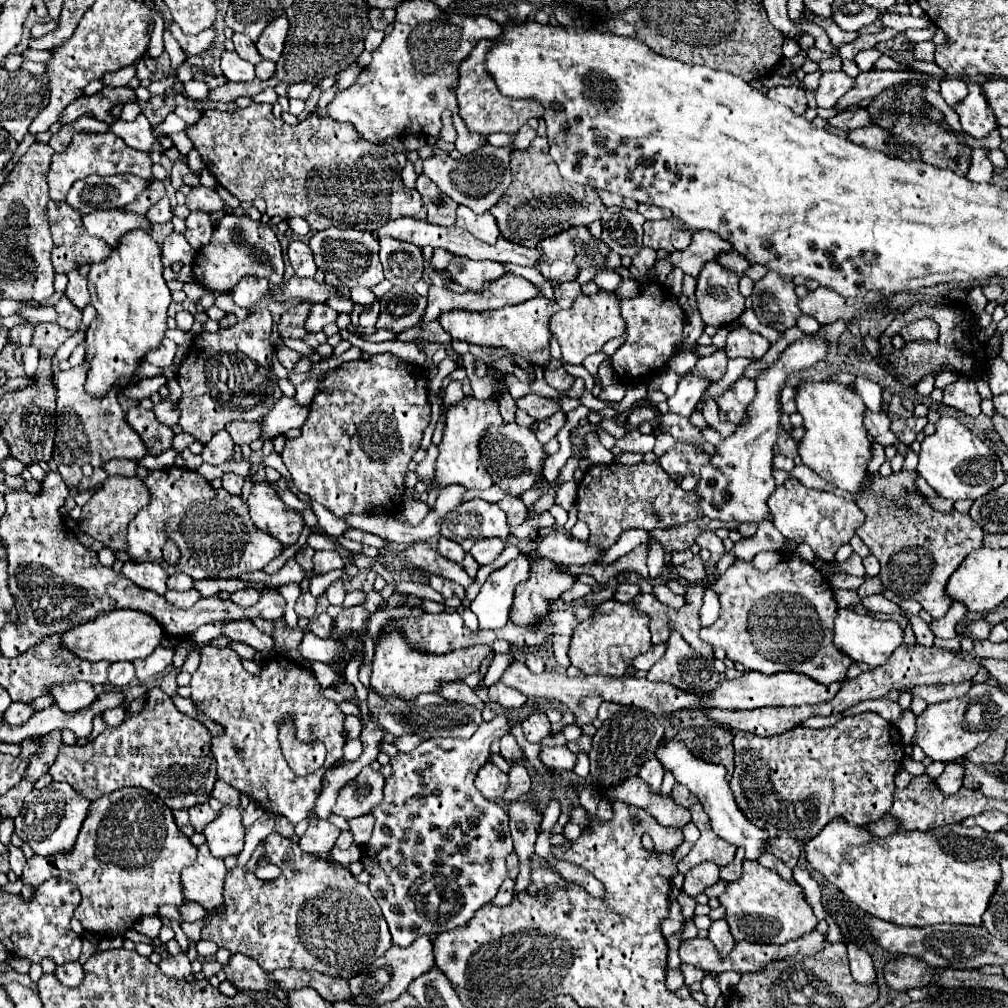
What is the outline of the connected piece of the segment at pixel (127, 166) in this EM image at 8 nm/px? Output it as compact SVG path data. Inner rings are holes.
M104 132L96 134L74 134L70 146L52 156L52 164L50 164L50 172L48 172L48 186L50 186L50 198L52 200L64 200L68 190L72 188L72 184L76 180L82 180L86 176L114 176L114 174L134 174L142 180L150 180L152 178L152 160L148 152L140 152L130 148L120 136L116 136L114 132Z

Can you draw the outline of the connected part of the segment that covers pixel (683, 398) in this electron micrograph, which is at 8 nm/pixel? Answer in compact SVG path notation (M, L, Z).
M686 374L678 384L676 394L672 394L668 398L670 412L674 412L674 414L692 414L692 410L696 408L698 400L702 398L702 394L704 394L704 390L708 386L710 386L708 380L692 376L692 374Z

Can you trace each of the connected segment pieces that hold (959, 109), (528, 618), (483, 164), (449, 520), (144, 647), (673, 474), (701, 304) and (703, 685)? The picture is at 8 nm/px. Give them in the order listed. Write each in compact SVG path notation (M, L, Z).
M968 82L968 94L954 106L954 110L960 116L962 128L974 138L984 138L990 130L998 126L980 82Z
M550 558L534 560L530 564L528 580L516 588L510 620L522 626L536 624L538 616L550 610L550 600L556 600L562 592L572 590L576 580L578 576L562 570L562 564L552 562Z
M486 144L484 148L472 154L460 156L458 160L450 158L450 154L446 152L440 152L424 160L424 174L432 182L436 182L438 188L454 202L468 206L476 214L482 214L490 210L510 186L510 152L512 152L510 146L496 148L492 144Z
M472 498L446 516L442 522L442 536L458 542L466 552L482 538L496 536L504 540L508 536L506 514L498 504Z
M118 610L108 612L106 616L98 616L98 620L90 620L78 628L72 628L70 632L62 634L62 644L70 648L74 654L98 662L118 662L118 660L138 660L146 658L154 652L154 648L160 646L160 640L164 638L164 628L146 612L138 610Z
M676 442L674 448L660 458L660 466L680 488L694 490L700 466L706 464L706 460L710 460L710 454L706 454L700 444Z
M706 262L696 284L696 300L702 320L712 326L726 326L744 312L744 296L738 292L740 276L718 262Z
M678 632L668 638L664 656L648 670L648 680L670 682L686 692L710 692L718 686L718 672L714 664L694 654L694 650L682 640Z

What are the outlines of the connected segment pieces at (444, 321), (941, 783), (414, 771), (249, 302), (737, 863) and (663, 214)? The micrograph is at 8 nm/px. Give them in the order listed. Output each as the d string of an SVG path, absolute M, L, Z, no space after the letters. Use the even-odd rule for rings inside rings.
M536 296L534 300L526 300L522 304L506 306L500 310L488 310L488 312L468 312L468 310L448 310L442 312L438 318L440 326L454 338L454 340L464 340L470 344L480 344L480 346L500 346L510 350L516 356L526 358L530 364L546 366L550 362L550 316L558 312L558 304L544 298Z
M954 762L954 764L946 764L946 770L942 772L942 776L936 780L938 788L950 796L950 794L956 794L960 788L962 788L962 780L964 780L964 764L960 762Z
M530 702L522 708L508 710L508 714L494 716L490 722L482 722L472 738L432 738L408 754L398 752L390 758L392 774L384 784L384 800L370 812L374 816L374 830L370 840L362 844L360 862L364 872L370 874L368 888L382 908L394 944L404 948L424 934L434 936L454 930L466 924L480 906L496 896L502 880L508 876L506 856L512 852L508 814L476 790L474 776L488 762L490 744L510 734L512 722L522 724L524 718L538 710L540 704Z
M246 278L246 280L240 280L238 288L234 288L232 298L234 298L236 306L252 308L252 306L260 304L260 300L266 296L268 290L270 290L270 282L268 280Z
M738 848L734 862L720 868L720 878L722 878L724 882L740 880L740 878L742 878L742 862L744 862L744 852L742 852L742 848Z
M640 204L638 206L638 212L646 218L646 220L662 220L662 218L672 218L672 214L668 210L662 210L658 206L646 206L646 204Z

